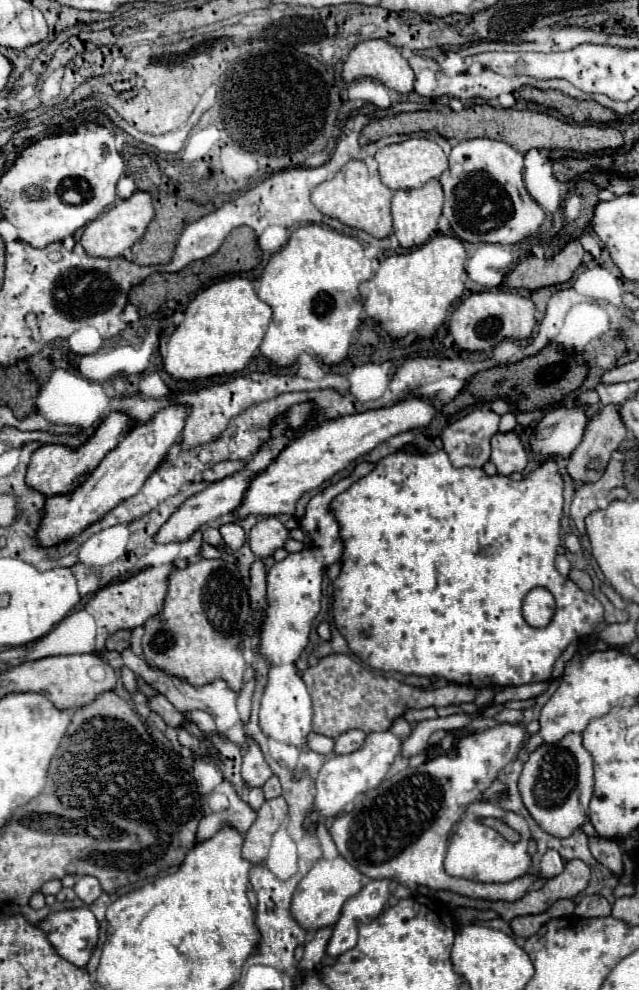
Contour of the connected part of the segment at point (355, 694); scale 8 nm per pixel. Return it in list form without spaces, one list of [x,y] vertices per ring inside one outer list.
[[[348,655],[322,657],[314,667],[302,673],[302,679],[310,691],[314,703],[314,725],[312,731],[336,739],[350,729],[362,729],[366,733],[388,731],[390,725],[404,715],[408,709],[424,707],[446,707],[474,701],[474,687],[468,685],[446,685],[438,689],[422,689],[400,683],[392,677],[382,677],[370,669],[364,669]]]

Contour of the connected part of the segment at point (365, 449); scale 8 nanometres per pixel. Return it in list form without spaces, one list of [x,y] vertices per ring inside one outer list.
[[[404,399],[384,409],[364,411],[358,415],[340,417],[334,421],[324,421],[316,429],[304,433],[300,439],[294,439],[286,449],[256,477],[252,477],[242,505],[234,511],[236,517],[244,519],[248,515],[260,517],[276,517],[276,515],[294,515],[296,501],[308,493],[318,489],[324,481],[332,479],[338,471],[346,469],[354,459],[370,453],[380,443],[388,441],[394,435],[400,435],[408,429],[426,427],[434,417],[434,407],[426,399]]]

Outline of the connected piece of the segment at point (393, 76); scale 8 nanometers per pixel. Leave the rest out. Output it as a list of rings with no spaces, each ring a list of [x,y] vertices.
[[[384,39],[358,43],[344,61],[344,83],[352,83],[364,77],[376,79],[398,93],[410,93],[414,87],[414,71],[410,69],[408,61],[402,57],[400,49],[392,47]]]

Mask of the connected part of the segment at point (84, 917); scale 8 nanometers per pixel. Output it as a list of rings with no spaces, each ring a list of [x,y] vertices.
[[[88,907],[54,911],[46,915],[38,927],[62,959],[76,967],[86,967],[98,941],[98,921]]]

